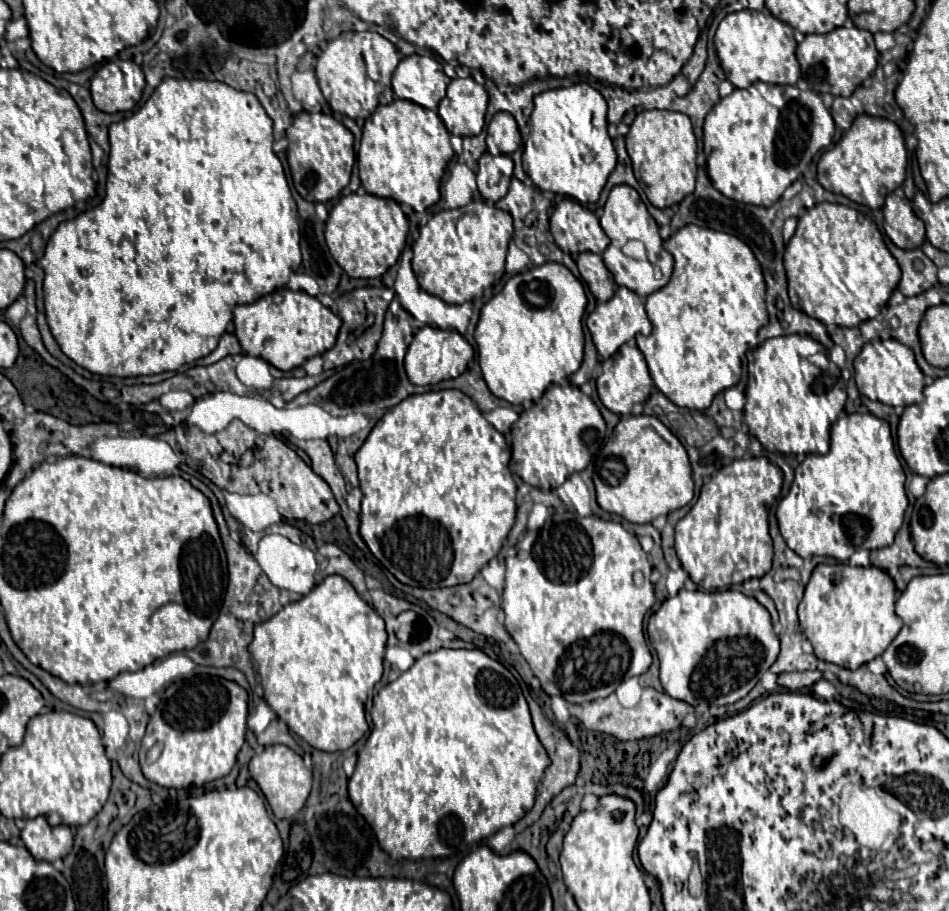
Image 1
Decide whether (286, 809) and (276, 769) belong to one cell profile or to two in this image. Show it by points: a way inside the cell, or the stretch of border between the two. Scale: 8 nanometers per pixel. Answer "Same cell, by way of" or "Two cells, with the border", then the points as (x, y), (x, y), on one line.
Same cell, by way of (281, 788)

